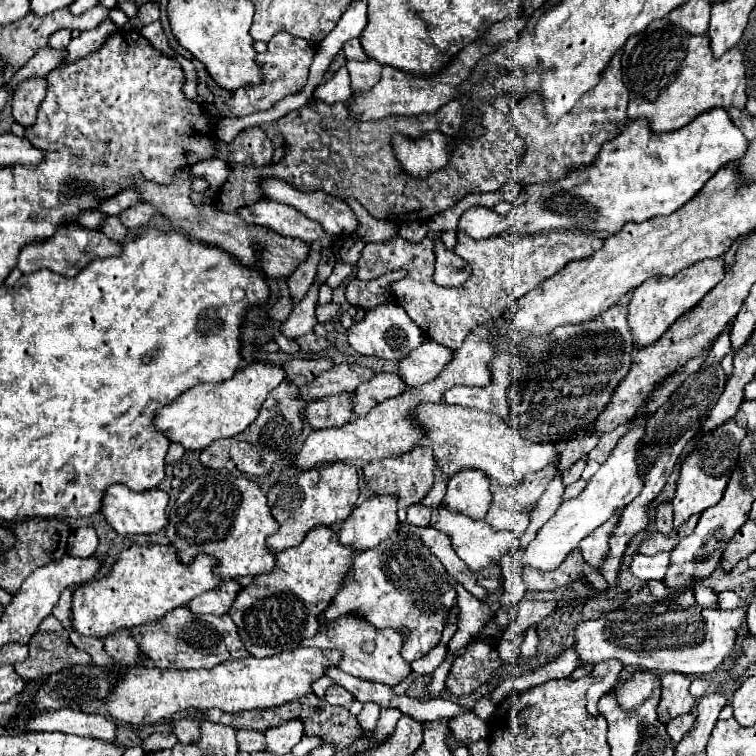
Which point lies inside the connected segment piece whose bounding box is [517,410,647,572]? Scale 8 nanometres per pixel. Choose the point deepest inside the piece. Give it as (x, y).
(616, 483)

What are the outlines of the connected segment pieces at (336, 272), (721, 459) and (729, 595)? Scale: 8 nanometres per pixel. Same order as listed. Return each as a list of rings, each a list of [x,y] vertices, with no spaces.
[[[337,260],[335,266],[333,266],[333,274],[327,278],[327,284],[329,284],[331,288],[337,288],[337,286],[351,274],[351,270],[353,270],[353,264]]]
[[[735,420],[725,422],[723,426],[715,428],[707,434],[707,442],[699,444],[699,452],[693,452],[687,456],[681,464],[681,474],[677,480],[677,494],[673,498],[673,512],[675,512],[675,526],[681,526],[689,520],[693,514],[701,514],[709,506],[717,504],[723,498],[725,486],[735,470],[737,458],[739,458],[739,442],[745,438],[747,430],[737,426]]]
[[[723,591],[719,594],[719,608],[721,610],[734,609],[740,605],[742,599],[734,591]]]

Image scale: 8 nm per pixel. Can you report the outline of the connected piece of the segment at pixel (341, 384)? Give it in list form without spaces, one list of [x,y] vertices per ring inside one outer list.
[[[339,364],[327,370],[325,374],[319,374],[309,386],[301,388],[299,398],[305,398],[305,402],[321,400],[327,396],[335,396],[341,392],[353,392],[359,384],[373,378],[373,370],[359,366],[359,364]]]

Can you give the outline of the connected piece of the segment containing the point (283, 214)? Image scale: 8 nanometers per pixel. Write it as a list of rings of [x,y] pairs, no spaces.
[[[267,198],[253,204],[253,206],[241,208],[239,216],[249,224],[271,228],[281,236],[299,238],[303,242],[321,240],[325,248],[331,246],[333,240],[335,240],[335,236],[329,236],[327,232],[323,232],[323,228],[317,222],[309,220],[307,216],[297,212],[295,208],[267,200]]]

